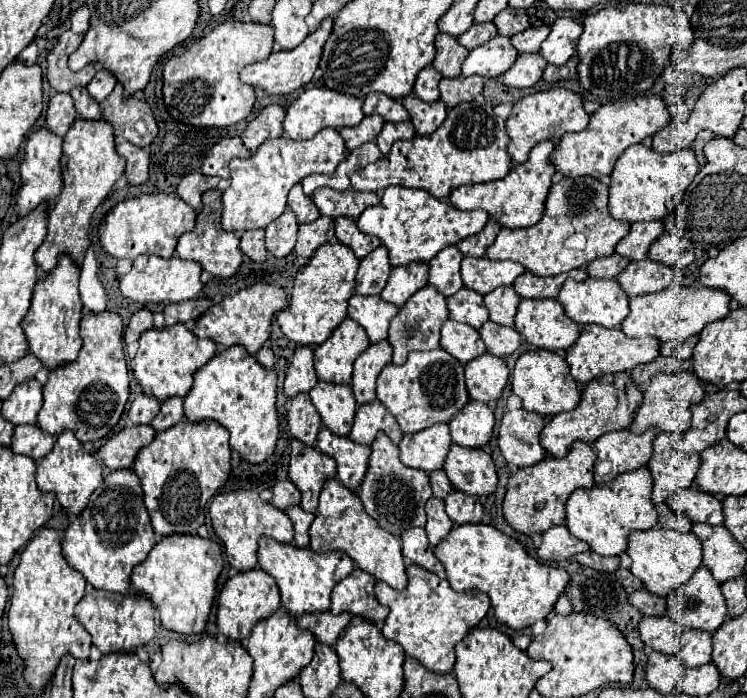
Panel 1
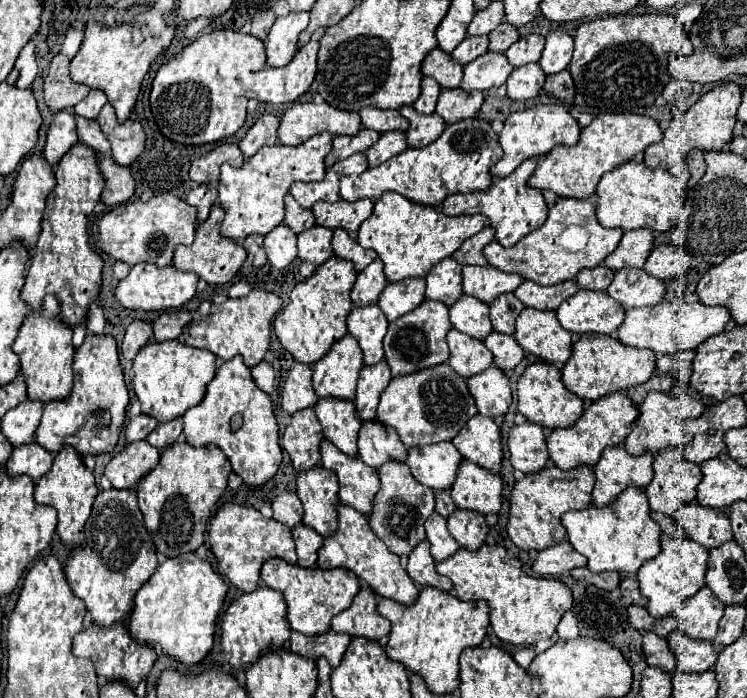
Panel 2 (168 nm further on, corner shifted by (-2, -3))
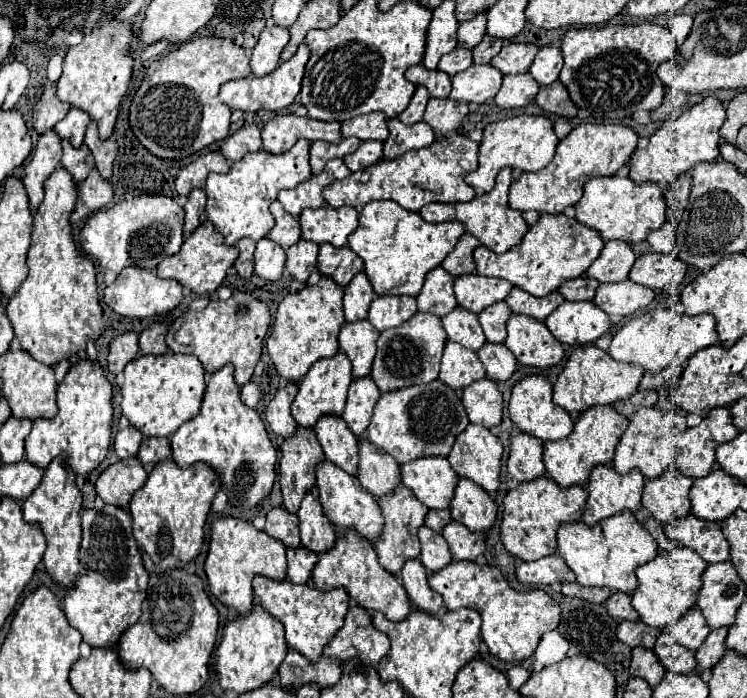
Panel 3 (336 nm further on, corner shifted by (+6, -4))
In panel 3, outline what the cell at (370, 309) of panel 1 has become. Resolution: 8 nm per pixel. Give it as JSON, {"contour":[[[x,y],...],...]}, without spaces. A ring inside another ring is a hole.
{"contour":[[[368,321],[346,323],[340,329],[338,347],[350,359],[352,375],[356,379],[370,375],[372,361],[374,361],[374,355],[376,355],[376,339],[378,339],[378,335],[380,333]]]}

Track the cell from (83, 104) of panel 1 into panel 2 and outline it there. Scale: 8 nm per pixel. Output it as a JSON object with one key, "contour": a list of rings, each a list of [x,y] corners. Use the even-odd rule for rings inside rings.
{"contour":[[[76,114],[76,126],[78,126],[78,138],[84,144],[88,144],[90,148],[94,148],[98,152],[98,156],[102,156],[106,150],[110,150],[110,142],[106,140],[104,132],[100,130],[98,120],[86,120]]]}

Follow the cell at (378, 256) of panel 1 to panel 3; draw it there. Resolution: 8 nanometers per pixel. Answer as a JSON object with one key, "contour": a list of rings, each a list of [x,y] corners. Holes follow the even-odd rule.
{"contour":[[[358,273],[350,281],[350,285],[344,287],[344,317],[346,317],[346,323],[366,319],[372,299],[374,299],[374,291],[372,291],[370,281],[366,281],[364,273]]]}

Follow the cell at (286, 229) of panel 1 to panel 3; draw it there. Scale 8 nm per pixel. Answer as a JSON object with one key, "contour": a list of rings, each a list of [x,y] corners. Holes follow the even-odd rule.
{"contour":[[[268,237],[258,241],[256,253],[254,253],[254,273],[260,279],[280,281],[284,273],[284,261],[286,261],[286,255],[280,245],[274,245],[274,241],[270,241]]]}

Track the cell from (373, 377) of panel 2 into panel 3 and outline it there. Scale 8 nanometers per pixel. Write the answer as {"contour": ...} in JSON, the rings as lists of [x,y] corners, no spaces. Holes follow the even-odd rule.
{"contour":[[[362,377],[362,381],[354,379],[350,389],[348,389],[348,401],[346,401],[346,409],[342,413],[342,419],[348,423],[350,431],[360,437],[370,419],[372,419],[372,409],[376,405],[376,401],[380,399],[378,387],[374,385],[374,381],[370,377]]]}

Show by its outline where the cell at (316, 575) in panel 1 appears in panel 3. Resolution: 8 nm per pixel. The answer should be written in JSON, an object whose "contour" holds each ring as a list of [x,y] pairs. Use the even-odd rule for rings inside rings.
{"contour":[[[258,575],[252,581],[252,585],[260,605],[284,625],[288,647],[302,653],[310,663],[316,663],[324,647],[344,625],[344,617],[350,607],[348,593],[344,589],[332,589],[330,593],[322,593],[310,585],[294,585],[290,581],[270,581],[268,577],[262,575]]]}

